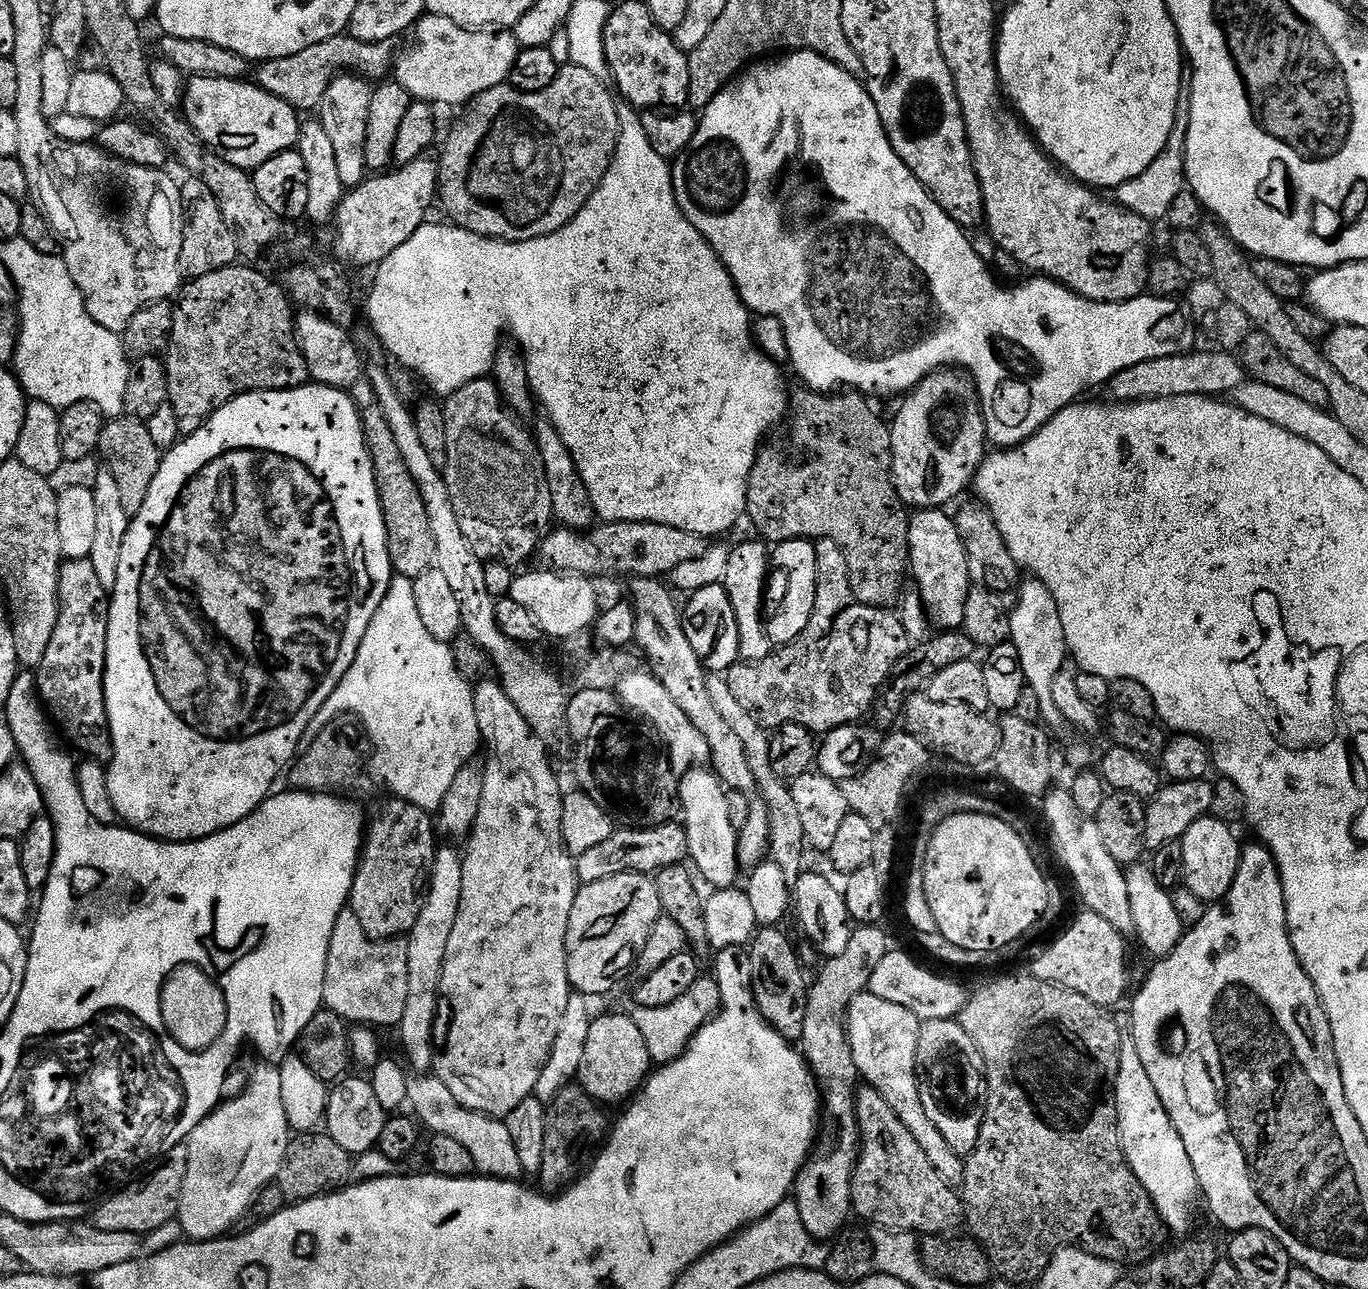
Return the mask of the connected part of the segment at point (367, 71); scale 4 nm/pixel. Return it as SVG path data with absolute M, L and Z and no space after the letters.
M341 34L334 38L326 38L326 42L318 42L314 46L306 46L306 50L298 50L298 54L290 54L290 58L274 58L273 60L265 60L259 65L260 68L254 72L255 83L259 84L262 90L266 90L270 94L274 94L274 98L282 98L282 102L286 102L290 107L296 109L297 113L308 114L311 110L319 109L322 102L322 94L326 94L326 86L335 76L341 74L359 74L369 82L380 82L385 79L384 76L393 71L394 68L394 52L392 56L391 43L383 44L367 44L361 40L355 40L351 34Z

